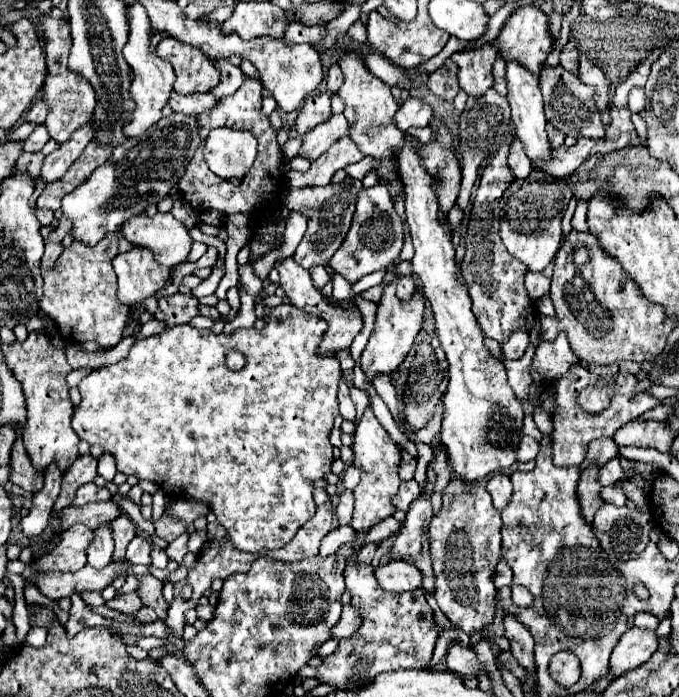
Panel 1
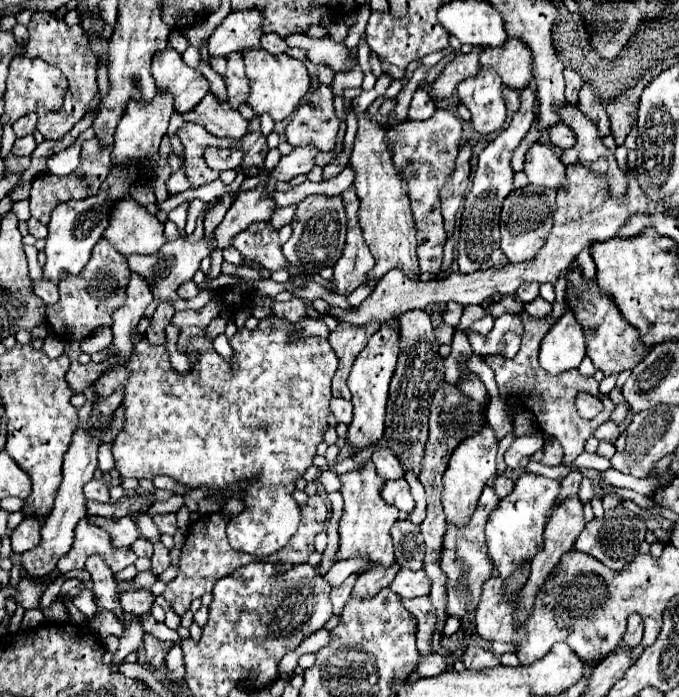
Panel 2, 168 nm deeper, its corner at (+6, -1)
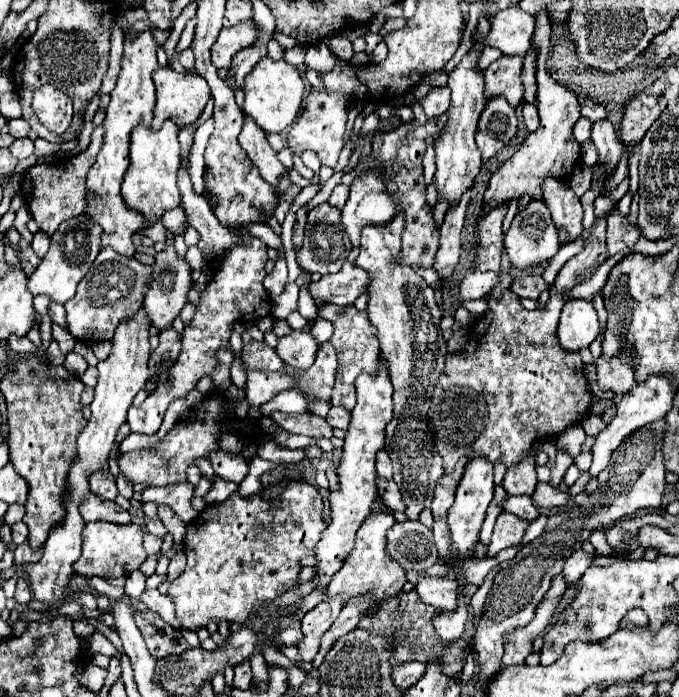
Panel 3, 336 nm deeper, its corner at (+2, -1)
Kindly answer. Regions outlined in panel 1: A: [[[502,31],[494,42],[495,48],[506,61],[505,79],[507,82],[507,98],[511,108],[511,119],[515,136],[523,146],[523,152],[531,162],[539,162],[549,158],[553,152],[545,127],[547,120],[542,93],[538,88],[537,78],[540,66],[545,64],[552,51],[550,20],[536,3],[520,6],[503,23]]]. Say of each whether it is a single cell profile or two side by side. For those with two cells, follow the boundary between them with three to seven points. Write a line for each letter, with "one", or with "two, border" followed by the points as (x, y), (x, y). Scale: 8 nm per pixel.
A: two, border (506, 61), (513, 60), (519, 62), (536, 76)

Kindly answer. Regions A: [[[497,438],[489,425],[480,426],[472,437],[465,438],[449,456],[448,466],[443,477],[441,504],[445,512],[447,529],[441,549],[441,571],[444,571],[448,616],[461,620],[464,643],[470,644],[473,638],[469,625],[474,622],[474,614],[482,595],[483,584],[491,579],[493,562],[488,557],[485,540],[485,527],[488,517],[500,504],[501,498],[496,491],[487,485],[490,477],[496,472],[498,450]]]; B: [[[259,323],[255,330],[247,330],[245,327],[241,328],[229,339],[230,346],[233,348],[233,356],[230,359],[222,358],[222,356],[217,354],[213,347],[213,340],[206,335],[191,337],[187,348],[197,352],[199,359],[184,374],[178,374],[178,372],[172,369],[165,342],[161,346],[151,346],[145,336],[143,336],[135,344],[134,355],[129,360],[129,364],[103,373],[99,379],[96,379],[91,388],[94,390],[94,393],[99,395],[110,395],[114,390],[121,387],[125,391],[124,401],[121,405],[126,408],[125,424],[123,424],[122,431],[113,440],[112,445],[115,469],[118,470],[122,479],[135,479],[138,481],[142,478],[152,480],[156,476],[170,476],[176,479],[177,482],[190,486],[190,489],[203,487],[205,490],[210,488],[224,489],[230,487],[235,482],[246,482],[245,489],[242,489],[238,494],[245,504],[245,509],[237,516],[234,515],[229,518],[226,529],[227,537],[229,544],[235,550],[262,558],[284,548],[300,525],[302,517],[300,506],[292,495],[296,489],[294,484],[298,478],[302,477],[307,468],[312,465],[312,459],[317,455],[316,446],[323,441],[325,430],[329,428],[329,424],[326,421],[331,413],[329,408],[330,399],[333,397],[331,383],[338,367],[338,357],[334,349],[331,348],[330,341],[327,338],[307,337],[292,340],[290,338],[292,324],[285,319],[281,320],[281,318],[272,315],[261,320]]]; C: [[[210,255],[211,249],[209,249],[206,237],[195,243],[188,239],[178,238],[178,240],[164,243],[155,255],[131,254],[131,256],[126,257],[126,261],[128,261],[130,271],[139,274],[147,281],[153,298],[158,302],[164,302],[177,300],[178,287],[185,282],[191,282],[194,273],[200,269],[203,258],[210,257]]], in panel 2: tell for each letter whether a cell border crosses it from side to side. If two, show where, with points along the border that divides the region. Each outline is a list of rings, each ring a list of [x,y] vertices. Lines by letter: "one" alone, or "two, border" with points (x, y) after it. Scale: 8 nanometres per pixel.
A: two, border (486, 484), (467, 523), (459, 526), (447, 525)
B: one
C: one

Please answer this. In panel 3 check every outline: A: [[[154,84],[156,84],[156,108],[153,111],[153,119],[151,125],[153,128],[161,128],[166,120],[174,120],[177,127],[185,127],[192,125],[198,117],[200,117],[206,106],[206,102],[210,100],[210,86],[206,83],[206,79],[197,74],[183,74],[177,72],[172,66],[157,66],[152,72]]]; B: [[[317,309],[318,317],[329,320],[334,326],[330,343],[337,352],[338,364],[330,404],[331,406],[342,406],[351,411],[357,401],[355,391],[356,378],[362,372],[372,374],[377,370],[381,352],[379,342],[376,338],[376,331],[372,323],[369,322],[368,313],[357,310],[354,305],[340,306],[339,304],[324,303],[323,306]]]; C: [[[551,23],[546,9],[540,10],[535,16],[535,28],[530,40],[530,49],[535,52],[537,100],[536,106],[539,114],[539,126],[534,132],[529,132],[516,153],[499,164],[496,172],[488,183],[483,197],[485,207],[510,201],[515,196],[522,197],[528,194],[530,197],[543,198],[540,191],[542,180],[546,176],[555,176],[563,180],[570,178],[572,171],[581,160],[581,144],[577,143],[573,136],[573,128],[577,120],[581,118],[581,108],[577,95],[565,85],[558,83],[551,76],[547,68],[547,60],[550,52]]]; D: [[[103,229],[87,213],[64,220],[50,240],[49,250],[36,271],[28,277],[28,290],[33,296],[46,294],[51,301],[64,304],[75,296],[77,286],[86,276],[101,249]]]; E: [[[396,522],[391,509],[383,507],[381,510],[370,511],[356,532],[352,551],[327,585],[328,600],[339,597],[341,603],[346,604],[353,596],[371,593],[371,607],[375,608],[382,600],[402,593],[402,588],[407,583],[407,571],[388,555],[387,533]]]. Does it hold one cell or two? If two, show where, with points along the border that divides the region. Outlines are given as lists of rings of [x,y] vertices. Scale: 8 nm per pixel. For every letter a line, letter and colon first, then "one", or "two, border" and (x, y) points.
A: one
B: one
C: one
D: one
E: one

